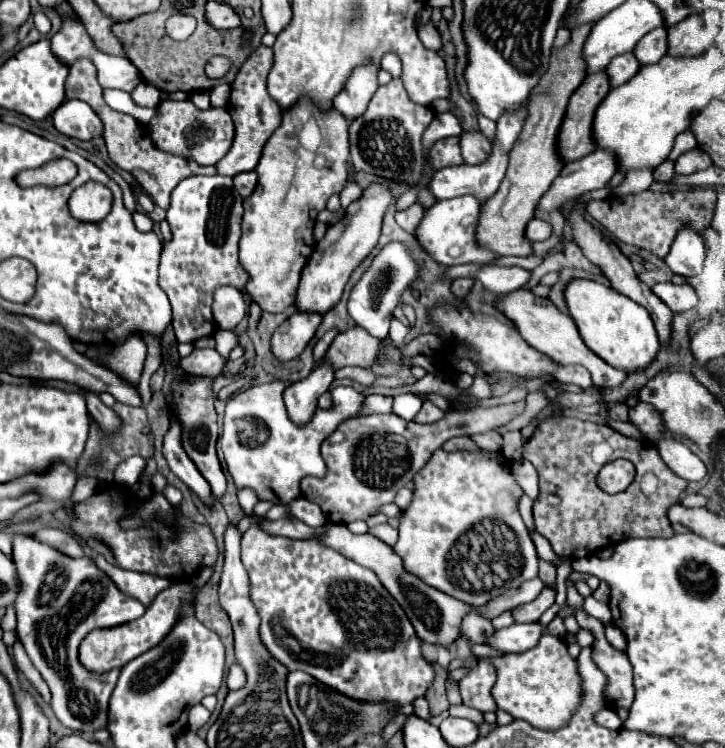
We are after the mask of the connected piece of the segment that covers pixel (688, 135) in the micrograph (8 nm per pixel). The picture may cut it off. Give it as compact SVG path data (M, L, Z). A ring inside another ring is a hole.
M684 130L682 134L678 134L678 138L676 138L676 142L674 142L674 148L672 148L668 160L676 162L676 158L678 158L680 154L684 154L684 152L688 152L688 150L694 150L696 146L698 146L698 144L696 144L694 134L692 134L690 130Z

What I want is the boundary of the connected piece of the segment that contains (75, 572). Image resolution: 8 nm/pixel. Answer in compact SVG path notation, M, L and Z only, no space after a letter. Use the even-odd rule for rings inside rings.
M14 534L12 548L20 580L20 594L14 604L18 636L32 664L50 686L54 714L70 730L94 732L106 728L108 700L120 670L110 670L108 674L84 670L76 660L78 644L94 628L110 628L140 618L144 606L134 596L124 594L90 558L68 558L30 534Z

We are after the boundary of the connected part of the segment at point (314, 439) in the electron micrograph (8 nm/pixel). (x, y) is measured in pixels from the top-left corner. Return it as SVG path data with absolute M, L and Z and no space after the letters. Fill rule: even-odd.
M277 380L272 383L250 386L234 394L226 404L222 452L228 472L234 476L238 488L250 486L256 490L260 500L274 504L286 504L300 496L300 480L304 476L322 478L326 462L320 456L320 444L328 438L336 426L350 416L356 416L366 396L349 386L339 386L330 391L332 406L328 410L316 408L308 426L296 426L284 410L283 391L293 382Z

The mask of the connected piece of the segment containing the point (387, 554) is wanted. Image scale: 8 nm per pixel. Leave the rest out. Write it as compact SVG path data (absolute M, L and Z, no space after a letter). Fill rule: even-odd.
M324 524L324 532L320 536L316 536L316 540L322 546L328 546L340 554L344 554L350 560L356 560L360 566L370 568L380 582L384 584L384 588L390 590L390 594L396 598L396 602L404 608L404 612L408 614L410 622L416 628L416 634L420 640L430 642L430 644L452 644L456 642L456 638L460 636L460 622L462 618L470 612L470 606L420 582L420 578L416 578L414 574L408 574L408 570L404 570L404 562L402 558L394 552L392 546L388 546L386 542L382 542L380 538L372 536L372 534L352 534L344 524Z

